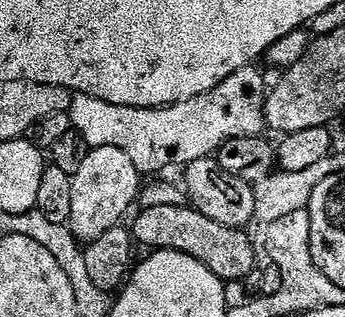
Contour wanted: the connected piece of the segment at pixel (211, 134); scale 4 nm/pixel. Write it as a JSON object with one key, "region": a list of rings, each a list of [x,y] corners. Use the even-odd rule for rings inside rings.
{"region":[[[247,66],[236,70],[212,90],[179,104],[168,104],[165,108],[116,106],[91,96],[78,94],[70,101],[68,124],[73,131],[75,128],[82,135],[87,149],[112,146],[116,150],[124,150],[124,154],[128,154],[132,166],[136,166],[139,173],[162,172],[165,168],[172,167],[173,164],[185,166],[197,160],[213,157],[217,153],[218,147],[224,142],[235,140],[241,136],[257,136],[263,131],[262,106],[266,99],[268,84],[262,81],[262,76],[256,69],[257,67]]]}

